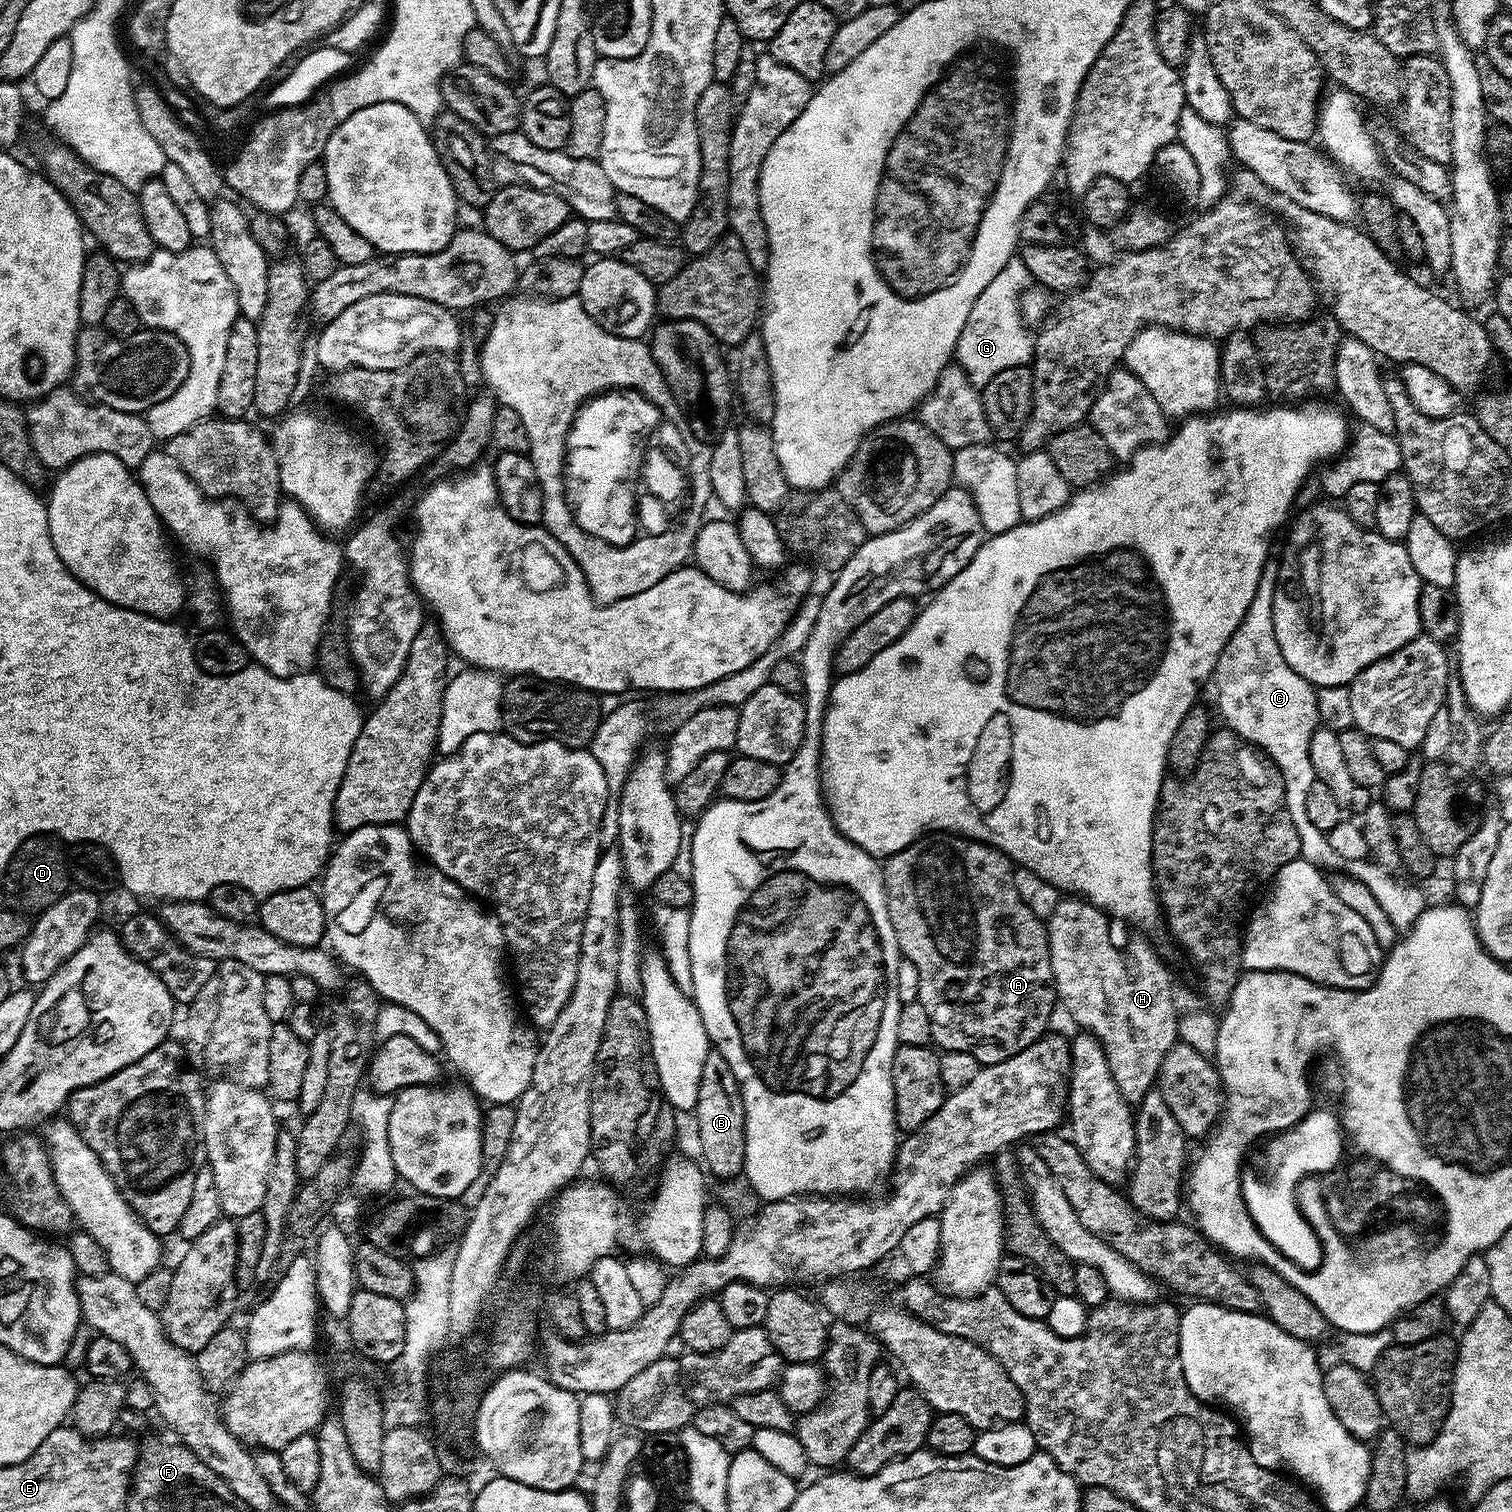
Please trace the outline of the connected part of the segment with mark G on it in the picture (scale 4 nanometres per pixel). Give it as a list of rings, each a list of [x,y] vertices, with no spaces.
[[[1015,256],[998,272],[990,285],[982,290],[967,315],[966,325],[956,343],[954,358],[978,390],[984,388],[999,371],[1009,369],[1010,366],[1028,364],[1032,359],[1034,340],[1024,328],[1022,313],[1022,295],[1029,284],[1027,269],[1022,260]]]

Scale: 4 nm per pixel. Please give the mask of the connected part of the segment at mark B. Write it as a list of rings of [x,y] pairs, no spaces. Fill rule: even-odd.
[[[709,1050],[706,1062],[702,1066],[702,1082],[698,1082],[698,1102],[694,1109],[696,1116],[696,1136],[700,1139],[700,1156],[703,1167],[709,1177],[717,1176],[717,1181],[728,1182],[739,1177],[744,1171],[746,1162],[746,1110],[742,1090],[738,1086],[738,1078],[734,1078],[734,1070],[730,1070],[730,1062],[722,1058],[722,1054]]]

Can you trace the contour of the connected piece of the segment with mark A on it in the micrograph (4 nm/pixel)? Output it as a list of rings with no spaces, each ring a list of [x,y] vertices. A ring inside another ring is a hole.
[[[929,834],[915,840],[906,850],[898,850],[893,856],[887,857],[883,861],[882,871],[888,917],[894,926],[901,957],[914,962],[914,970],[918,970],[918,999],[922,1006],[926,1006],[926,1014],[930,1018],[932,1044],[937,1049],[945,1052],[962,1050],[966,1054],[974,1054],[974,1058],[978,1058],[981,1066],[997,1064],[1026,1050],[1049,1031],[1048,1023],[1052,1020],[1052,1011],[1057,1011],[1058,997],[1054,974],[1050,966],[1048,930],[1045,921],[1040,920],[1034,914],[1034,910],[1030,910],[1030,906],[1026,906],[1026,902],[1022,902],[1022,897],[1018,895],[1018,890],[1014,887],[1014,874],[1016,873],[1014,861],[1005,852],[991,848],[989,844],[983,844],[980,840],[970,840],[966,836]]]

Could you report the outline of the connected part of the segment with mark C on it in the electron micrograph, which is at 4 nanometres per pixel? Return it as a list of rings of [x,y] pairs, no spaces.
[[[1275,559],[1265,560],[1262,566],[1262,574],[1258,582],[1258,590],[1254,590],[1254,602],[1250,602],[1250,610],[1242,618],[1238,630],[1226,642],[1222,654],[1216,663],[1214,681],[1216,680],[1216,704],[1220,707],[1220,716],[1225,720],[1227,727],[1236,732],[1242,739],[1250,744],[1255,744],[1259,751],[1263,752],[1269,760],[1278,766],[1284,783],[1284,797],[1286,798],[1286,814],[1290,814],[1290,822],[1294,822],[1294,830],[1300,835],[1299,857],[1324,870],[1337,871],[1342,869],[1347,875],[1353,876],[1362,882],[1374,898],[1378,906],[1382,907],[1390,922],[1398,932],[1411,931],[1412,924],[1428,906],[1426,896],[1422,889],[1410,884],[1403,885],[1393,873],[1378,866],[1371,859],[1342,859],[1330,845],[1327,833],[1318,830],[1318,826],[1310,823],[1310,817],[1306,815],[1306,790],[1315,782],[1314,766],[1310,766],[1310,738],[1316,732],[1320,724],[1318,706],[1316,705],[1316,691],[1314,685],[1302,678],[1302,674],[1294,674],[1282,658],[1282,650],[1278,650],[1278,638],[1274,638],[1274,590],[1276,589],[1276,578],[1280,575],[1280,566]]]

